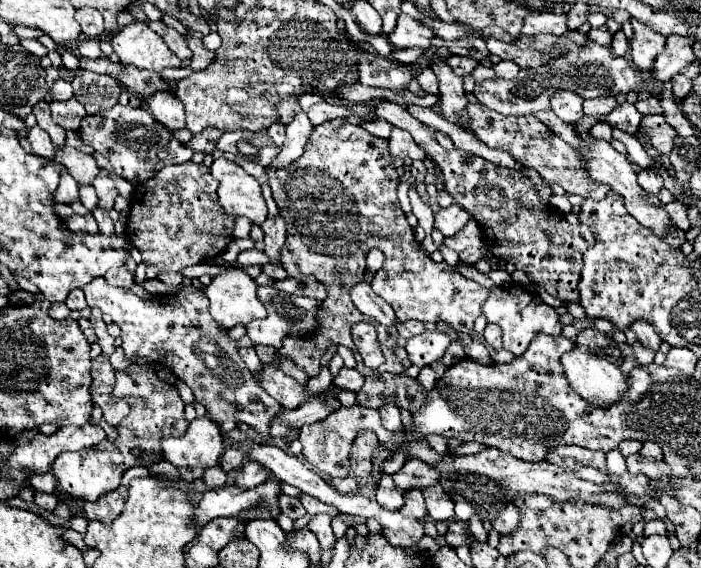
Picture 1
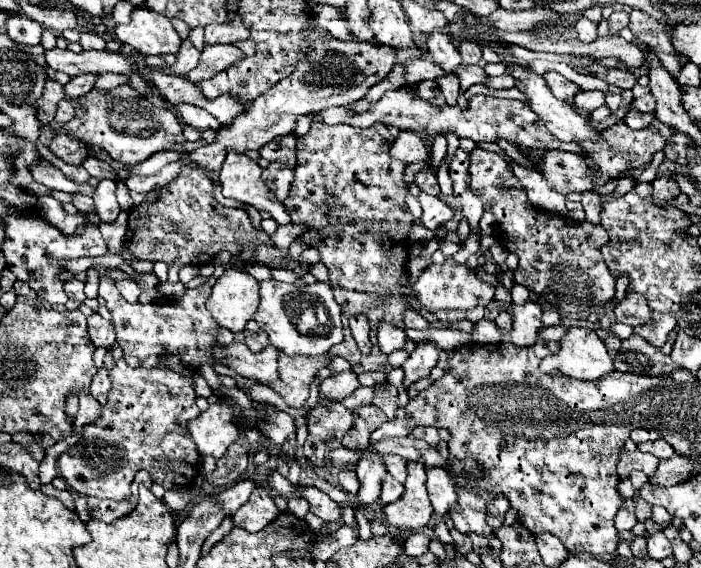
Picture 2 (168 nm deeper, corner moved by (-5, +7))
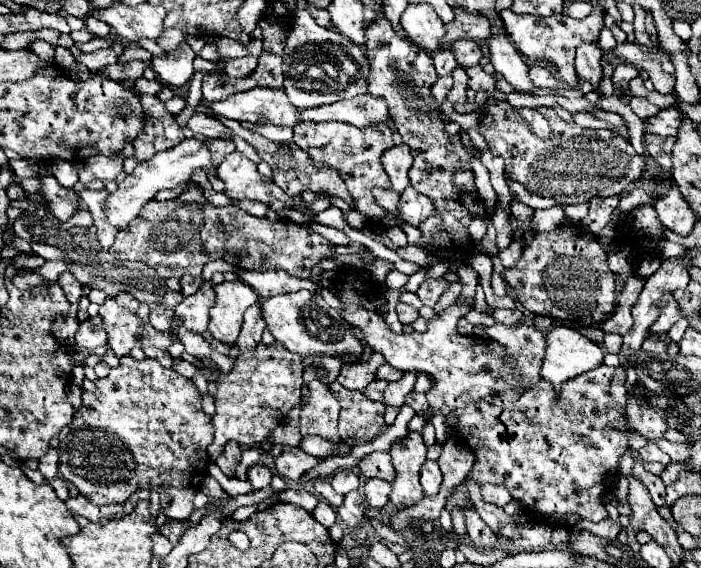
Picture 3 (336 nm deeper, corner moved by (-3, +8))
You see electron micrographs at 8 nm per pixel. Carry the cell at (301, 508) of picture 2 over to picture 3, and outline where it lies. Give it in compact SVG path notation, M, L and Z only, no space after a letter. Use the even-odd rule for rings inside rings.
M290 487L290 489L282 491L278 497L280 497L280 501L284 501L284 503L296 503L296 505L304 507L306 511L314 511L316 505L318 505L318 497L312 495L306 489L302 489L302 487Z

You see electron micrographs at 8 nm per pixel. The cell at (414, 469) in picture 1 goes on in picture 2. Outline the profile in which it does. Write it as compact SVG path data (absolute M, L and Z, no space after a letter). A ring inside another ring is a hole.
M386 456L384 458L384 464L386 464L386 470L398 480L398 482L404 482L406 480L406 460L400 458L400 456Z

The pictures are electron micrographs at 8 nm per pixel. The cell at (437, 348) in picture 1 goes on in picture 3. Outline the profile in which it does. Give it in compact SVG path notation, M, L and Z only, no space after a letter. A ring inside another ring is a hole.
M406 371L400 381L390 383L390 385L384 389L384 399L382 399L382 403L384 403L386 407L392 407L392 409L400 411L400 407L404 405L406 395L412 391L414 383L416 383L416 373L414 373L414 371Z

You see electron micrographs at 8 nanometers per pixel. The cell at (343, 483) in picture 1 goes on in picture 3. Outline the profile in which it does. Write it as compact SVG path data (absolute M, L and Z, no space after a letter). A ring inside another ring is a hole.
M336 471L336 475L332 477L332 487L336 493L346 495L360 487L360 479L354 471Z

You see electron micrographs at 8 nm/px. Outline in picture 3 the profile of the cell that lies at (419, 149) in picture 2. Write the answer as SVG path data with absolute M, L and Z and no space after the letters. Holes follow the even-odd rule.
M396 145L382 155L382 165L384 165L386 173L390 175L394 191L400 193L410 185L408 171L412 167L412 161L414 161L414 157L412 157L412 151L408 149L408 145Z

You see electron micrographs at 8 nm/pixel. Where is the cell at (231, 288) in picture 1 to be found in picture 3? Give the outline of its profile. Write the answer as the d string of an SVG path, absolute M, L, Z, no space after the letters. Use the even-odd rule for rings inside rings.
M224 281L222 285L214 287L216 291L216 305L212 307L210 313L210 325L208 331L212 333L214 339L234 345L240 327L242 327L242 315L244 311L258 301L258 295L254 289L242 281Z

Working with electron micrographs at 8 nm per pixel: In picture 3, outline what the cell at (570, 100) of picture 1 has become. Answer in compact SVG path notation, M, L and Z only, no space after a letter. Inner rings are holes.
M540 65L532 67L532 69L528 71L528 77L532 79L532 83L534 83L536 87L542 87L542 89L556 89L556 87L558 87L558 79L556 79L554 73L552 73L550 69L546 69L546 67L540 67Z

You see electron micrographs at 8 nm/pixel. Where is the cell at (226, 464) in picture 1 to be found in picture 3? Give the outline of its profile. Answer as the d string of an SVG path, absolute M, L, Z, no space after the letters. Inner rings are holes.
M229 441L222 455L216 459L216 465L222 469L222 473L226 473L228 477L234 477L234 471L241 459L242 450L236 441Z

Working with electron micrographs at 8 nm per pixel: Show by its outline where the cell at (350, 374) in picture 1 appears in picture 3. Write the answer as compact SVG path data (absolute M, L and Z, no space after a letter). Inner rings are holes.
M384 363L384 365L378 369L378 375L376 375L376 377L384 379L384 381L398 381L402 375L404 375L404 371L398 371L398 369L394 369L392 365Z

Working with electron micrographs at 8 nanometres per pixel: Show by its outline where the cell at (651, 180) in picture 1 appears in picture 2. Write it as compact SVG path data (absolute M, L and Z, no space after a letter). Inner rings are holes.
M660 176L652 182L654 186L654 200L656 202L672 202L678 194L680 194L680 188L676 186L674 180L670 180L668 176Z

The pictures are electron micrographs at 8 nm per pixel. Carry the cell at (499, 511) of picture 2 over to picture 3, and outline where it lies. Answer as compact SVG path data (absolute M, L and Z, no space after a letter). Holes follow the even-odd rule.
M484 485L481 487L481 495L486 502L492 503L498 507L504 507L512 500L505 485Z

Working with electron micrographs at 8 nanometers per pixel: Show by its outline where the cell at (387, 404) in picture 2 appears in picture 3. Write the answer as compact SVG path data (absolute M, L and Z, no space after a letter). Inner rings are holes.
M374 379L366 389L364 389L364 395L372 401L382 401L382 393L384 393L384 387L388 385L388 381L382 381L382 379Z

